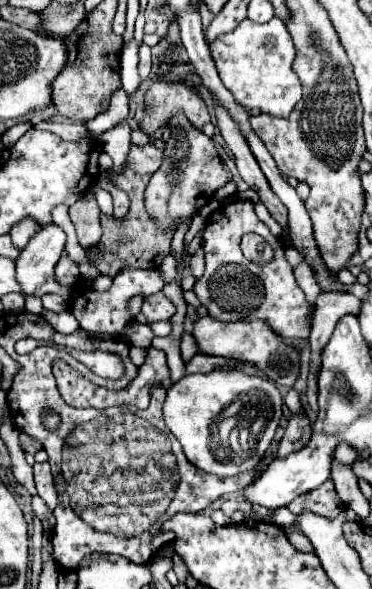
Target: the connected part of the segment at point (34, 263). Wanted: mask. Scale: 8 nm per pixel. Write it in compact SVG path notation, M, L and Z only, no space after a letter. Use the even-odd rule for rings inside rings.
M52 225L52 227L40 227L34 237L30 239L30 243L26 245L26 249L20 253L20 257L16 259L16 281L20 283L20 289L22 289L22 295L24 297L30 297L30 295L36 295L36 297L42 297L46 293L58 293L62 295L66 301L70 301L70 289L62 291L54 279L54 267L58 263L58 259L62 257L64 253L64 243L66 243L66 233L58 227L58 225Z

